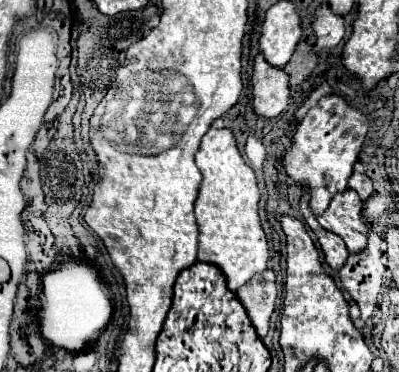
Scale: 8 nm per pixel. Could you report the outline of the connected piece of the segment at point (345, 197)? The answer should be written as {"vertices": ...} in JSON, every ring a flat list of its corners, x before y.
{"vertices":[[346,190,334,196,326,212,318,218,318,224,340,236,350,254,358,254,366,248,368,226,362,220,362,200,358,200,356,192]]}

